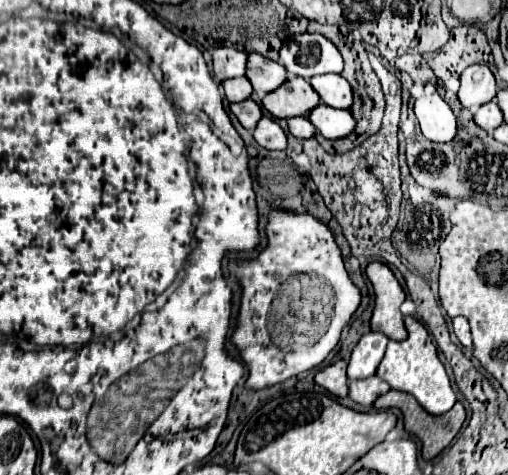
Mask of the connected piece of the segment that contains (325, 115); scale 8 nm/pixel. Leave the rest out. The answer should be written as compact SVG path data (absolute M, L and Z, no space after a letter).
M325 104L317 106L317 110L311 110L309 120L327 140L343 140L351 136L357 126L357 120L349 110L333 110Z

